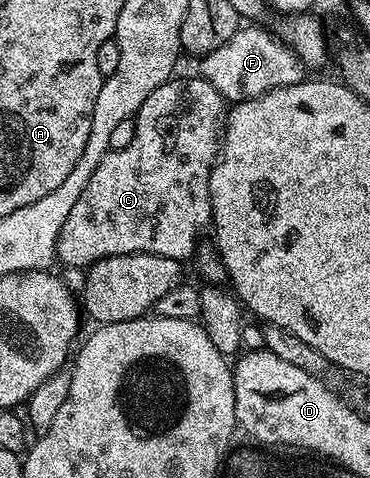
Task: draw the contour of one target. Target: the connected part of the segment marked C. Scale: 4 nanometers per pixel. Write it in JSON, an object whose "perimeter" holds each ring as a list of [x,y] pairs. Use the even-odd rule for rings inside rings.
{"perimeter":[[[174,76],[155,88],[135,115],[135,136],[131,144],[105,154],[99,160],[99,168],[95,168],[95,176],[87,180],[87,188],[75,200],[75,208],[71,208],[59,232],[56,261],[65,266],[88,268],[99,260],[120,254],[158,254],[178,260],[185,260],[188,254],[190,257],[199,245],[197,230],[204,226],[206,229],[213,217],[209,171],[219,157],[219,123],[226,110],[226,99],[200,76]]]}

